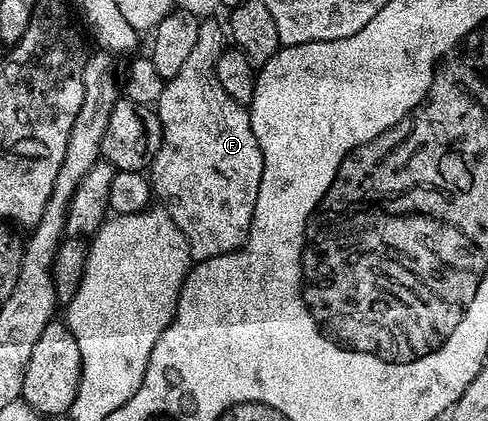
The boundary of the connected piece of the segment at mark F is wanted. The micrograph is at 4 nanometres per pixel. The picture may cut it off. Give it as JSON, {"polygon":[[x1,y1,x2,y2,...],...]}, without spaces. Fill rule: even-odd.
{"polygon":[[202,19,199,26,199,38,195,42,194,49,191,50,190,57,187,58,187,62,183,62,183,67,179,69,179,74,175,74,165,81,163,94,159,94,155,105,155,111,161,123,161,145,155,154,152,164,147,169,151,192,156,199,157,196,161,199,159,201,160,207,169,215,171,222,175,222,175,226,179,226,183,238,187,238,189,254,194,261,219,258,223,254,231,254,237,251,237,249,245,247,245,239,249,236,251,218,255,214,255,198,259,194,259,182,263,178,263,154,259,150,259,142,255,138,255,130,251,130,249,109,246,105,235,102,235,98,231,98,231,94,227,94,227,90,223,90,223,86,219,83,219,78,217,77,219,54,225,51,226,47,226,29,222,25,220,28,213,20]]}

